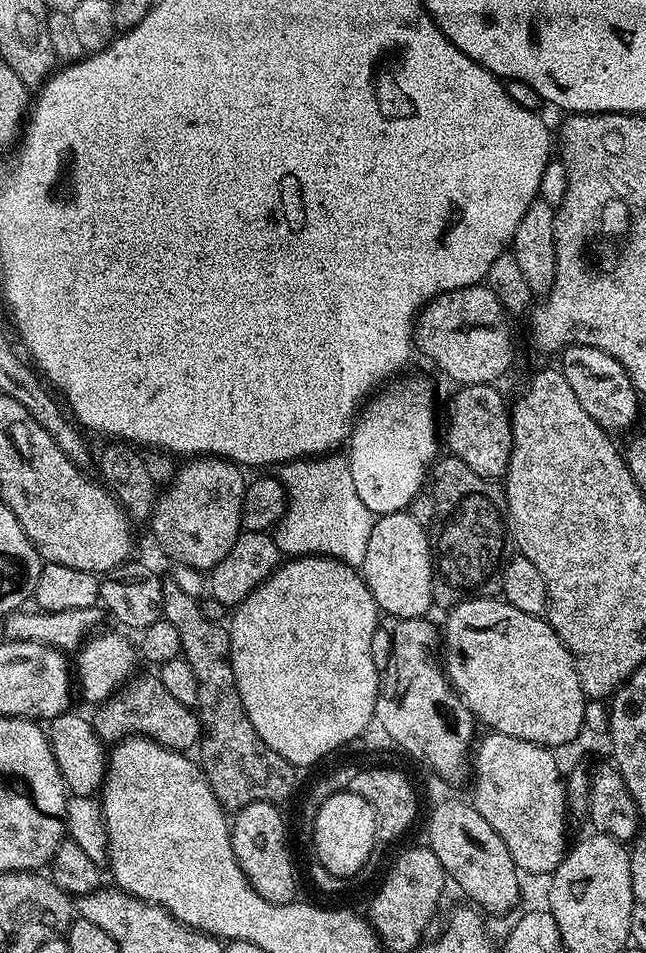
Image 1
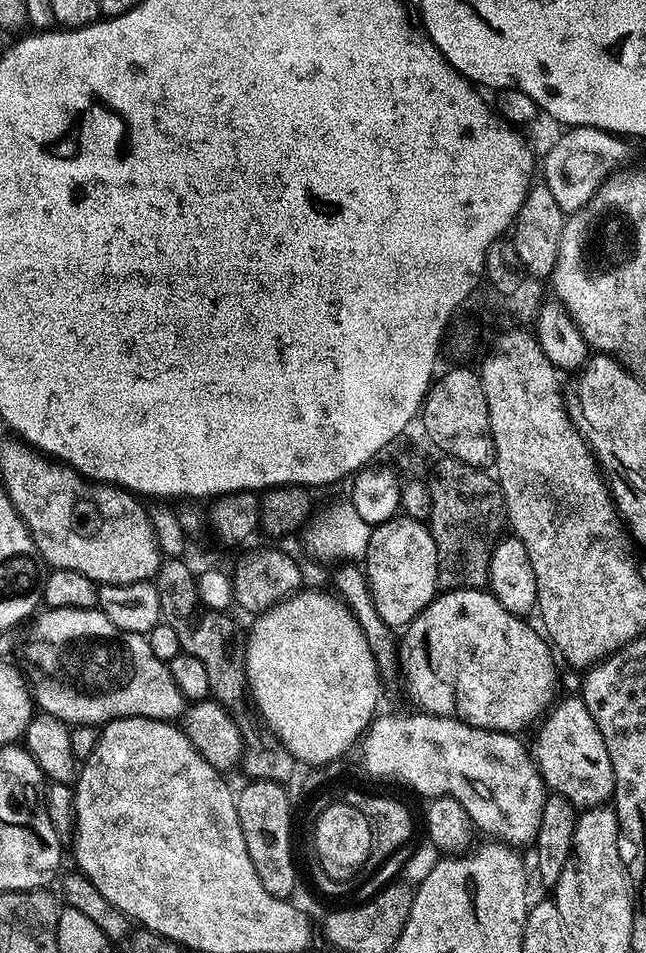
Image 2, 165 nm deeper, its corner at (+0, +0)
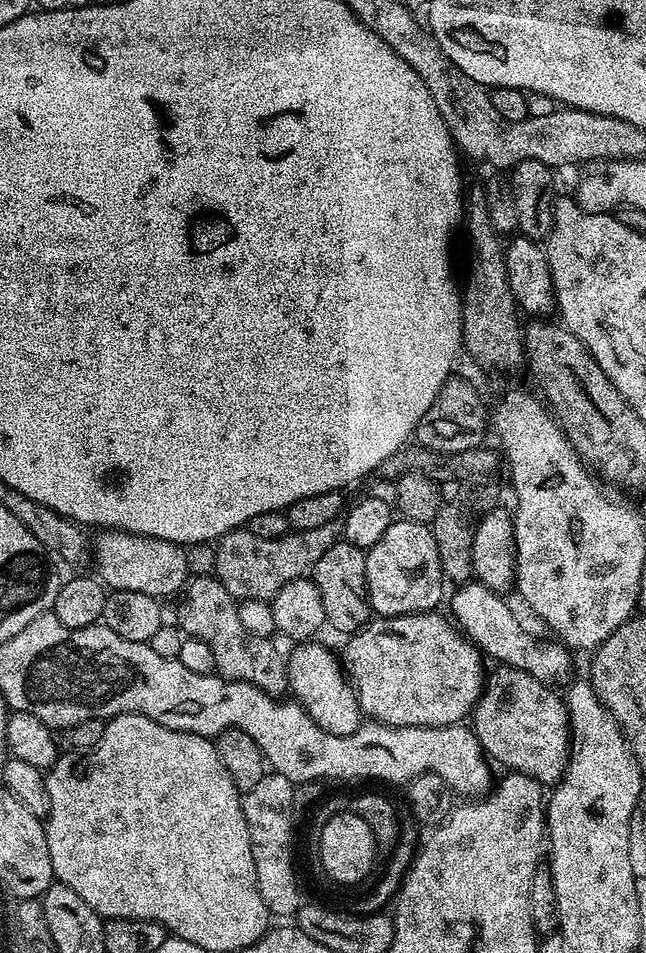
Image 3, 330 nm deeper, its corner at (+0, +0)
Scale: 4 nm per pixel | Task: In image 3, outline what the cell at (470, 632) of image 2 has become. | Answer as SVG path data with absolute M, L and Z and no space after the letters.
M433 610L414 612L411 616L373 618L360 631L351 633L345 639L348 641L344 644L344 652L342 651L342 667L352 687L356 689L356 697L360 699L360 710L365 717L371 718L377 724L389 724L399 728L446 728L449 724L459 724L471 717L486 683L486 671L484 672L484 664L480 661L482 653L462 631L458 630L457 625L447 615L439 616L438 613L439 611Z

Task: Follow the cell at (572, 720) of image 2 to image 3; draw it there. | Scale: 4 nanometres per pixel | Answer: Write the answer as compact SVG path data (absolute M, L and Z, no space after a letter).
M500 666L497 672L487 677L484 690L480 694L480 701L470 717L470 727L475 732L481 749L493 761L505 764L505 769L520 772L538 781L541 786L555 786L564 779L564 772L568 769L570 755L570 723L568 721L568 705L565 697L549 685L543 684L529 673L520 669Z

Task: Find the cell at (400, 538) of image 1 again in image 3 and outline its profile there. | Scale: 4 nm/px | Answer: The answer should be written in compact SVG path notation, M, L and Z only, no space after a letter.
M403 518L393 519L386 534L382 534L382 538L378 538L378 542L367 549L364 561L368 601L377 617L431 612L444 596L446 581L440 570L438 546L432 537L431 527L427 524L410 522Z

